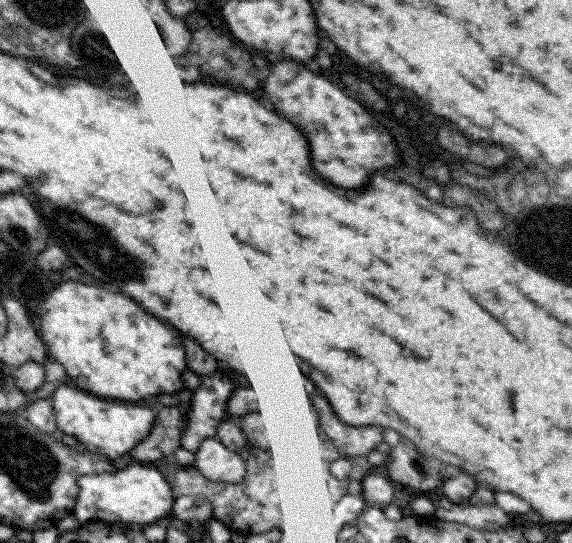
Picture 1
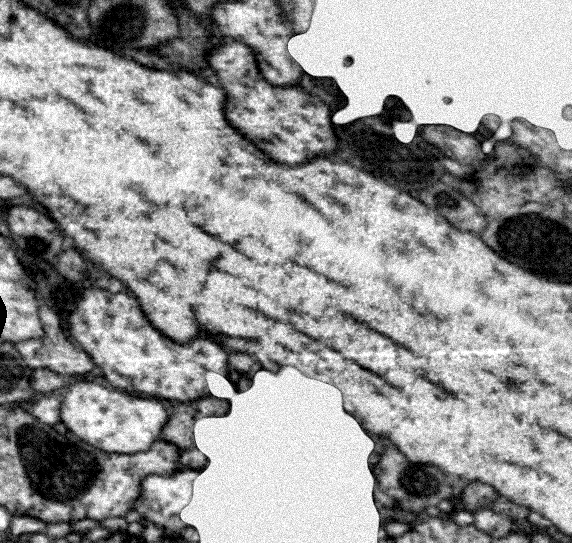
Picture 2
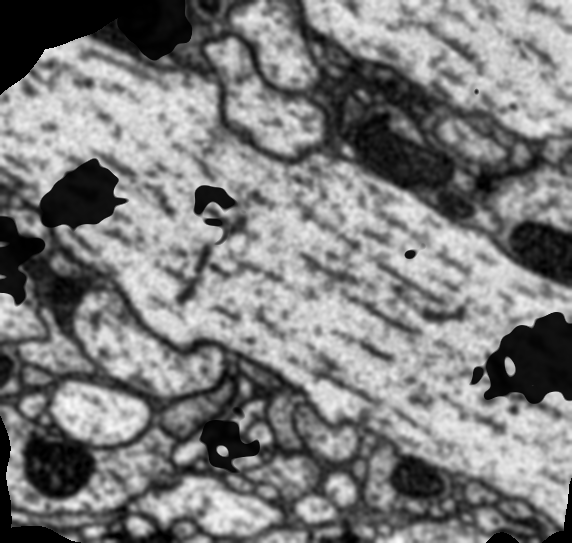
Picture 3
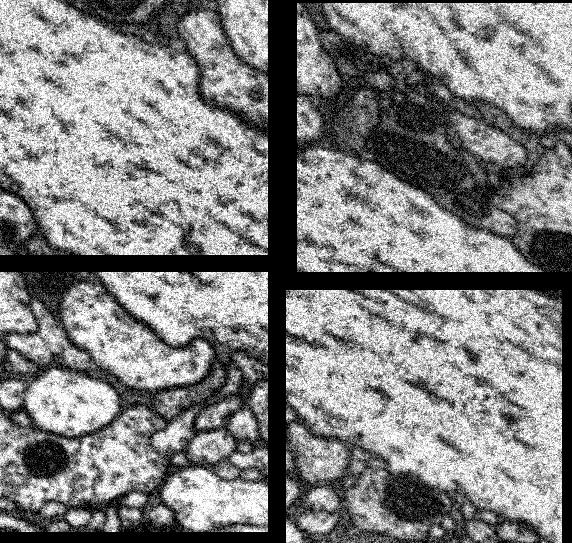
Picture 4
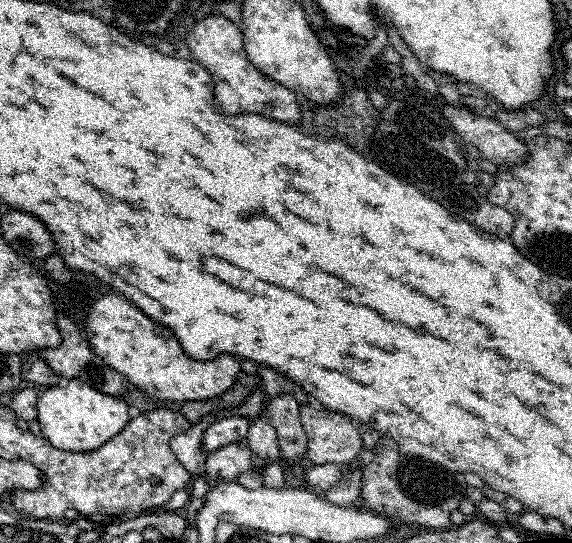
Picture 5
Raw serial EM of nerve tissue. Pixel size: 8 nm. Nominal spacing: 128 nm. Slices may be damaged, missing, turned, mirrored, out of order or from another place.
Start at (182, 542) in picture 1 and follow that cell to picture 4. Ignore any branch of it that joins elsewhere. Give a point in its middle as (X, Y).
(162, 518)

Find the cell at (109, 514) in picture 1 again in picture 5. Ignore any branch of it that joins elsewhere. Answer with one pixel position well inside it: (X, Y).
(276, 511)

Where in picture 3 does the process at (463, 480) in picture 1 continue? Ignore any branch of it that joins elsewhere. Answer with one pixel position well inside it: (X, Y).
(475, 494)

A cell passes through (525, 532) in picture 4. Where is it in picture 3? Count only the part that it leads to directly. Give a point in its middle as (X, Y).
(515, 510)

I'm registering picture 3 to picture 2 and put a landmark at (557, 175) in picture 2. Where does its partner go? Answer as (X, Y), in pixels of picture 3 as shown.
(565, 178)

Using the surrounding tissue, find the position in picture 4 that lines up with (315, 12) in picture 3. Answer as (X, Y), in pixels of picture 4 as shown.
(326, 15)

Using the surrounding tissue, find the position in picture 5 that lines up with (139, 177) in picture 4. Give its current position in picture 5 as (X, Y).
(157, 194)

